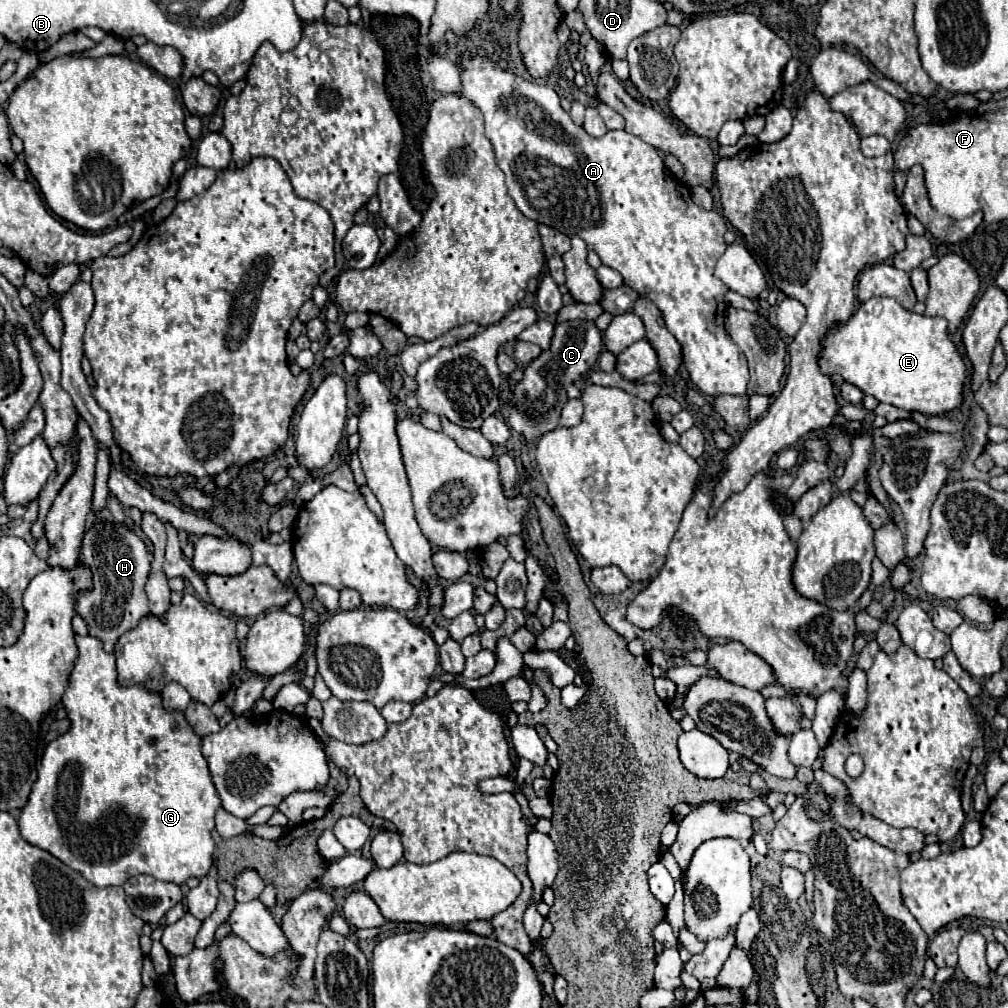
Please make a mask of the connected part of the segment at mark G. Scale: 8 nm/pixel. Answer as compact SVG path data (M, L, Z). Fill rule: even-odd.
M75 635L75 645L79 651L79 657L75 661L75 667L69 675L69 687L63 693L63 705L71 719L71 729L47 745L43 759L39 763L39 777L33 785L33 791L29 795L27 805L21 809L19 815L19 831L25 841L31 845L49 851L53 857L69 865L71 869L79 871L87 881L91 881L97 887L121 887L129 877L135 875L151 875L159 881L171 881L175 885L183 885L189 877L205 877L213 863L213 851L215 843L211 839L211 831L215 829L215 813L221 807L221 799L217 795L215 785L211 783L211 775L207 769L207 761L203 759L199 751L199 735L191 731L187 719L179 711L167 711L161 703L161 695L155 695L147 691L145 687L119 687L117 685L117 671L115 671L115 655L103 651L103 643L97 637L91 635Z

